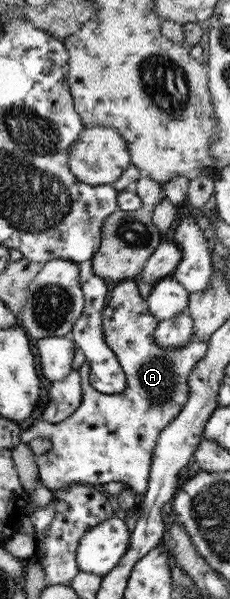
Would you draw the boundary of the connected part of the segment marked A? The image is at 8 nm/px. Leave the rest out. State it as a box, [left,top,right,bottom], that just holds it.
[20,280,206,493]

